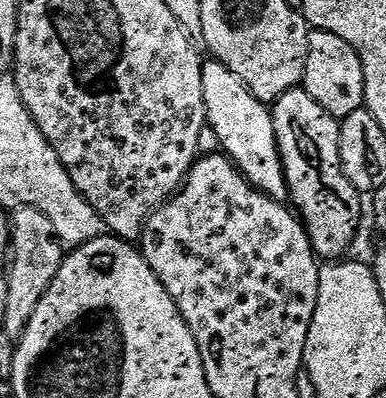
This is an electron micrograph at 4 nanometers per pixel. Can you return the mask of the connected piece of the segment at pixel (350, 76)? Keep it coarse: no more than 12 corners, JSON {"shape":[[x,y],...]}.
{"shape":[[310,32],[303,88],[332,117],[365,104],[365,68],[339,35]]}

